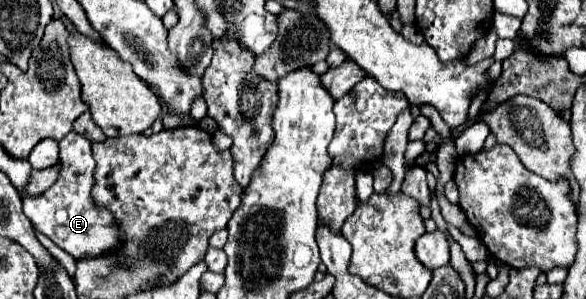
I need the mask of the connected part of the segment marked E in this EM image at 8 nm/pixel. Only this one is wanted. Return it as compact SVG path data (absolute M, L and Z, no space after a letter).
M72 131L60 141L60 177L56 183L38 197L22 199L24 215L30 219L32 227L50 237L60 249L64 249L78 261L86 257L108 255L126 241L126 233L120 229L114 213L94 203L94 167L96 161L92 157L90 141Z

